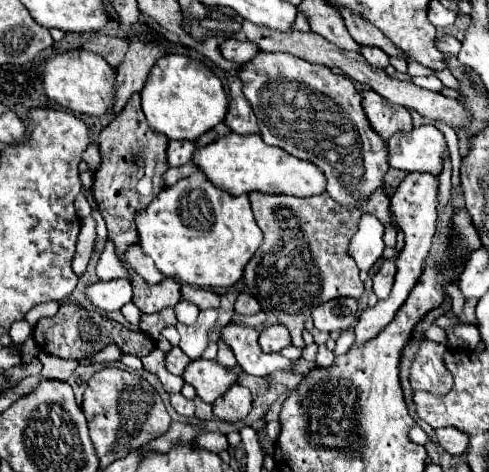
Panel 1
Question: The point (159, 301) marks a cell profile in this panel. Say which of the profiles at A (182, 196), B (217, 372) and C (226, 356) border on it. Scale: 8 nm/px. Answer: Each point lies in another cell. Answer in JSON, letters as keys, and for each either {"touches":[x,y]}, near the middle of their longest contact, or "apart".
{"A":{"touches":[174,279]},"B":"apart","C":"apart"}

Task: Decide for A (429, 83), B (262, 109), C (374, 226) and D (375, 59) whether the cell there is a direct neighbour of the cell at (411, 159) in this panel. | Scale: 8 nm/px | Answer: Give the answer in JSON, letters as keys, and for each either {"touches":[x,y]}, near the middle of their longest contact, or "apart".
{"A":"apart","B":{"touches":[387,155]},"C":"apart","D":"apart"}

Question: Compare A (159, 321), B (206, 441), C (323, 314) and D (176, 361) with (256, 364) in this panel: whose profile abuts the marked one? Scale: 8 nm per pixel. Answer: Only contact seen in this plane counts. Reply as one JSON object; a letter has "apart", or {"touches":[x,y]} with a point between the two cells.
{"A":"apart","B":"apart","C":"apart","D":"apart"}

